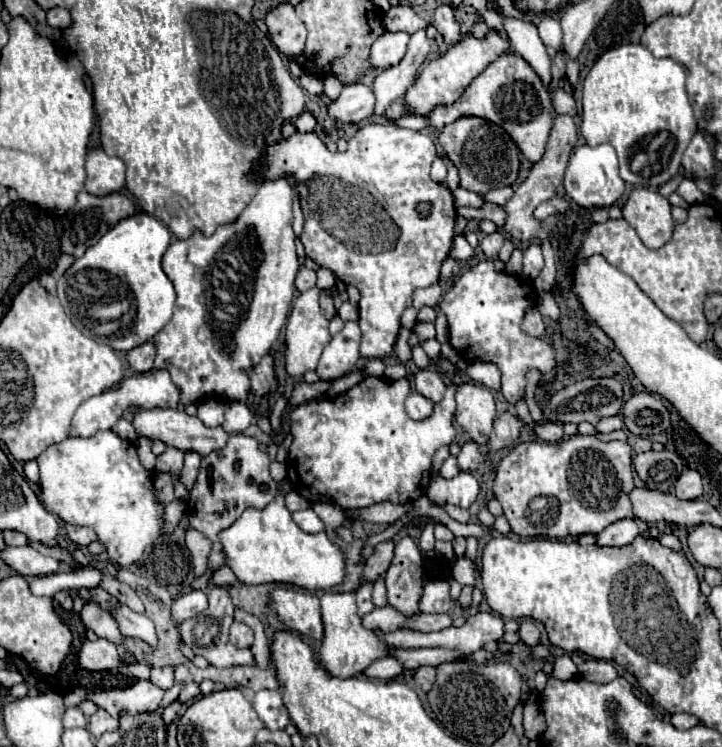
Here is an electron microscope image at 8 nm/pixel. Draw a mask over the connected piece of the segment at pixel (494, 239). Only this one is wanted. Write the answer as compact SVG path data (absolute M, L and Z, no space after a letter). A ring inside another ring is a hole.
M496 231L496 233L492 233L492 235L486 235L486 237L482 239L482 243L480 243L486 259L496 259L498 253L500 253L500 249L502 249L502 243L504 243L504 237L502 237L500 231Z

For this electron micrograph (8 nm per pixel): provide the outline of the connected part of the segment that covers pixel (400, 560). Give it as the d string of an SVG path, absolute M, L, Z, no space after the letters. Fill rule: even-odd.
M404 535L396 541L394 559L386 571L388 603L404 615L418 613L418 599L422 595L422 553L412 537Z

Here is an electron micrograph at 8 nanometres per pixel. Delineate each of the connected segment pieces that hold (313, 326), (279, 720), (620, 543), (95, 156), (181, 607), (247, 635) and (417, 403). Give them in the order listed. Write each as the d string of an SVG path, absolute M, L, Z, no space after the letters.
M312 287L294 301L292 311L288 315L286 323L286 371L292 377L300 377L304 371L312 371L318 365L318 359L324 351L324 347L330 343L332 335L328 333L328 319L322 315L318 305L320 289Z
M268 689L258 691L252 705L254 705L260 721L266 725L266 729L278 731L278 729L286 729L290 725L290 717L282 703L280 691L268 691Z
M622 519L612 523L602 533L596 535L596 545L600 547L624 547L638 537L638 527L634 519Z
M94 149L86 157L86 191L92 195L108 195L124 187L124 163L108 157L102 149Z
M190 591L190 593L184 593L184 595L180 595L180 597L174 599L170 615L172 615L172 621L176 625L180 625L182 621L186 621L186 619L202 613L206 607L208 607L206 593L204 591Z
M232 623L232 629L230 629L230 641L240 647L240 649L248 649L254 641L254 635L252 635L252 629L246 625L246 623Z
M410 393L408 399L406 399L406 413L416 421L430 417L432 409L434 409L434 403L420 393Z

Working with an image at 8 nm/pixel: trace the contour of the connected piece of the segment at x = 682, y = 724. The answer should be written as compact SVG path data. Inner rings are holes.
M678 713L678 715L672 715L672 725L678 727L678 729L690 729L690 727L696 727L700 721L690 715L690 713Z

